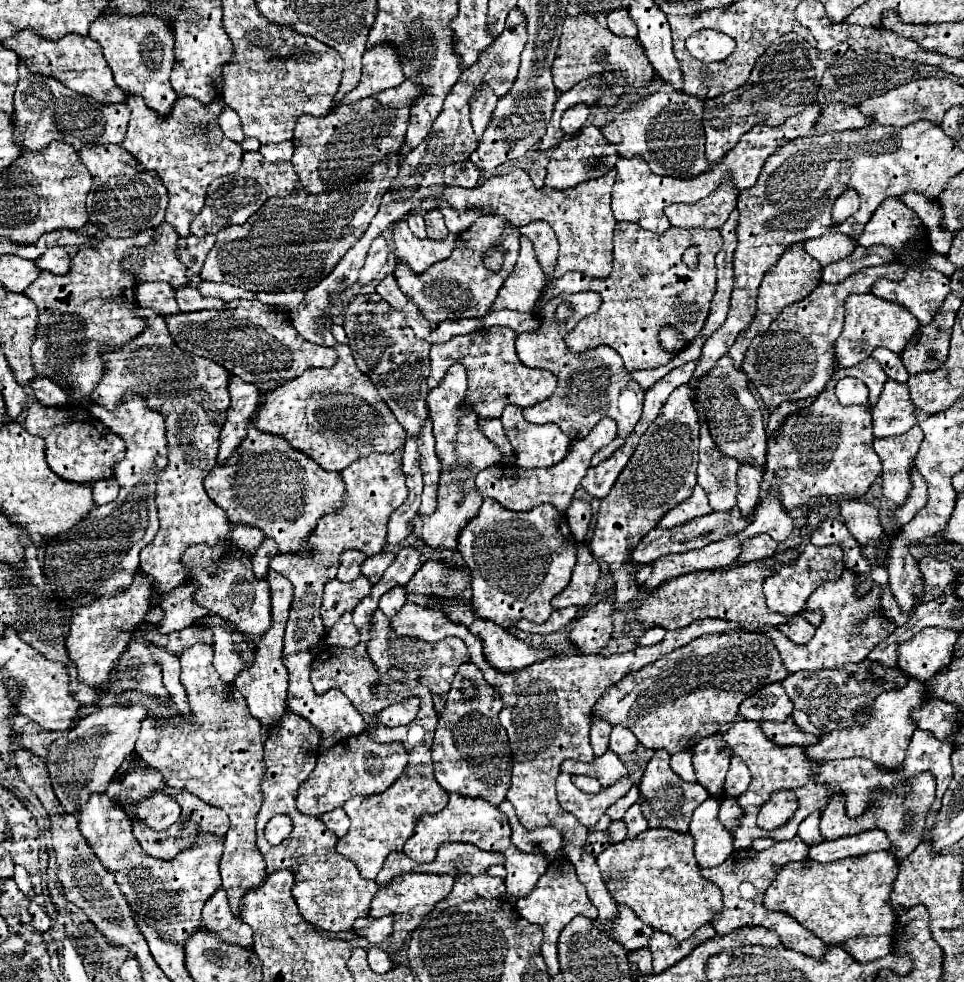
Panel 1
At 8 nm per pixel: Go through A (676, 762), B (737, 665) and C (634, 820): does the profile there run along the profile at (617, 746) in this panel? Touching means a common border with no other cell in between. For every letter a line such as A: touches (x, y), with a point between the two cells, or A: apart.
A: apart
B: touches (629, 730)
C: apart

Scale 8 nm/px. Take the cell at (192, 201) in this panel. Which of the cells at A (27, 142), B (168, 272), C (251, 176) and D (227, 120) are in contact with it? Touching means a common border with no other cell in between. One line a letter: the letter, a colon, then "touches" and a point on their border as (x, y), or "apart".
A: touches (128, 122)
B: touches (172, 227)
C: touches (207, 189)
D: touches (221, 129)

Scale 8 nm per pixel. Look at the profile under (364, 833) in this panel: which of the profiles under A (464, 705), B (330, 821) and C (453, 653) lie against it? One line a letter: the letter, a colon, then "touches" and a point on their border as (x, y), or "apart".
A: touches (432, 760)
B: touches (349, 820)
C: touches (434, 707)

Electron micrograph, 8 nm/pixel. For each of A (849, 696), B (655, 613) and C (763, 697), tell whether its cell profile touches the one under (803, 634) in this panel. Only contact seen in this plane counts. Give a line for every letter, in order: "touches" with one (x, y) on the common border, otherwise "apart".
A: apart
B: touches (784, 623)
C: apart

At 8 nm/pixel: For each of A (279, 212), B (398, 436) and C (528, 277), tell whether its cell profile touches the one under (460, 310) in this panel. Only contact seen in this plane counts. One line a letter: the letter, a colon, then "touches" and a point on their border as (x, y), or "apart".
A: apart
B: apart
C: touches (509, 273)

